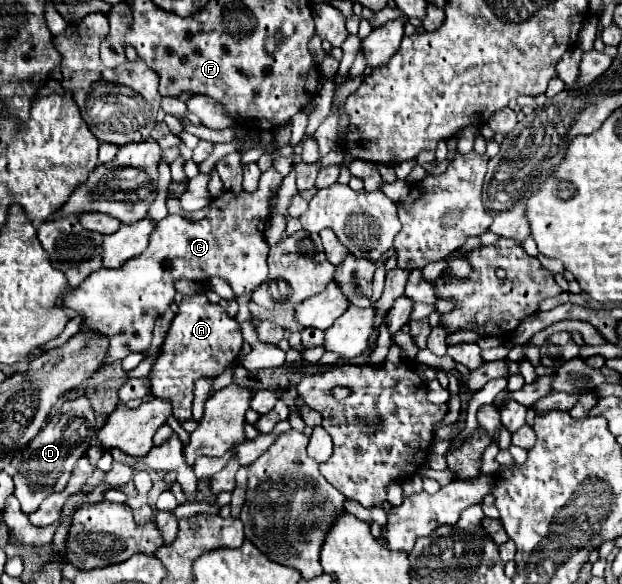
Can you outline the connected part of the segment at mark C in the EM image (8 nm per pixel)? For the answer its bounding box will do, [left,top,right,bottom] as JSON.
[62,168,282,364]

